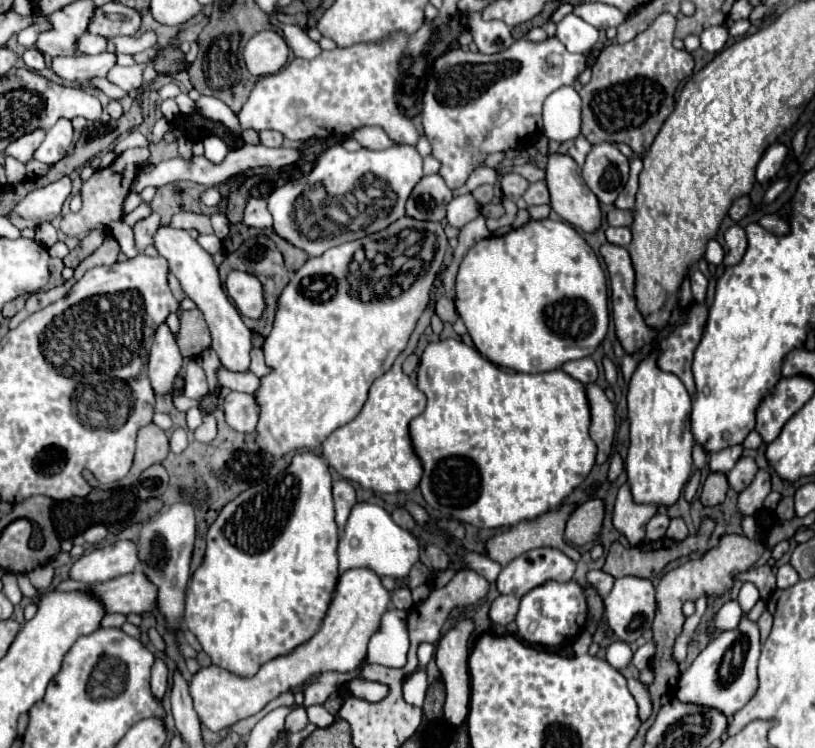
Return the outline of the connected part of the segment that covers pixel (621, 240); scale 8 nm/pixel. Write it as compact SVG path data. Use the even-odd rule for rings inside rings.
M609 227L607 229L607 241L613 245L627 247L631 243L631 231L627 227Z

